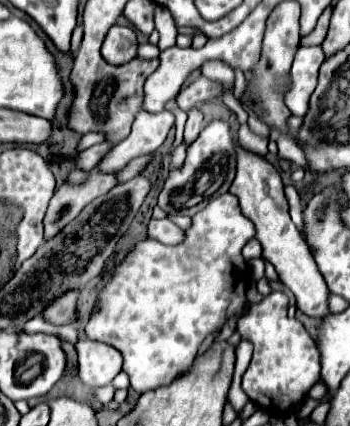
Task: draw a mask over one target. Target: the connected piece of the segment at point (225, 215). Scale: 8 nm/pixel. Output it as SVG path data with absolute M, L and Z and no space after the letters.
M223 193L193 217L193 225L185 231L185 241L181 245L167 247L147 237L137 243L133 253L117 267L99 295L97 309L85 333L93 341L113 345L123 355L123 371L129 375L130 386L135 391L144 393L168 385L168 381L191 367L209 333L223 327L229 317L241 317L247 303L245 291L249 287L249 269L241 249L251 237L255 237L255 225L241 213L237 197Z

